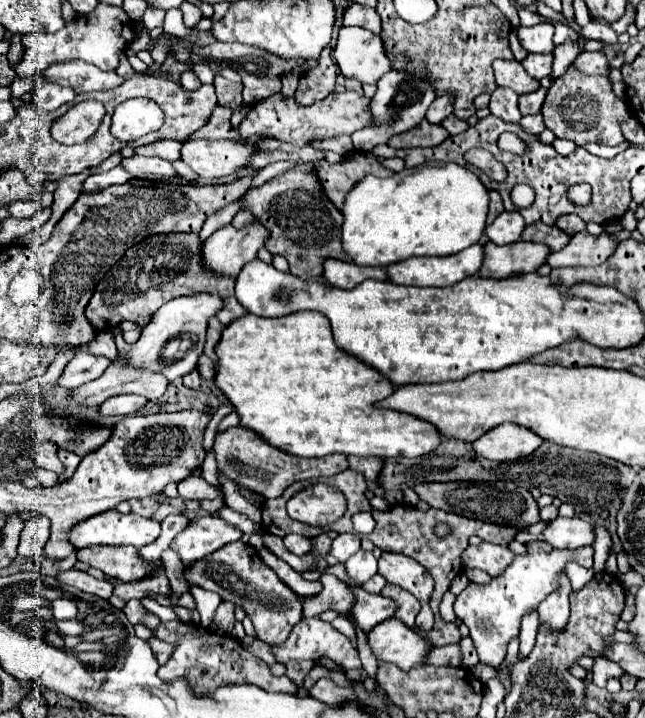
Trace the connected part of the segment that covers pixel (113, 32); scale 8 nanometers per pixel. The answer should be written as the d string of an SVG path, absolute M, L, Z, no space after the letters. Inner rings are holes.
M98 4L94 12L86 16L78 16L70 24L66 24L62 30L48 34L26 34L22 38L24 54L18 64L14 64L14 72L20 78L36 78L42 70L50 68L52 64L66 62L66 60L82 60L92 62L96 66L102 66L102 70L116 70L120 64L120 54L126 50L128 44L134 40L134 26L128 14L110 4Z

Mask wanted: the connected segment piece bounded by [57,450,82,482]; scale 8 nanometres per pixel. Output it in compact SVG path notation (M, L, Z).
M58 450L58 457L62 462L64 462L64 474L60 476L60 482L64 482L64 480L70 480L72 478L72 474L74 474L74 470L76 470L76 466L80 464L80 460L82 458L78 458L74 452L68 452L68 450Z

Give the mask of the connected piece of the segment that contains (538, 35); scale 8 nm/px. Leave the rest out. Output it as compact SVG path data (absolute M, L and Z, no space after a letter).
M548 22L536 24L536 26L532 26L532 28L520 26L516 32L518 32L520 44L522 44L528 52L550 54L550 52L554 52L554 48L556 48L556 44L554 44L554 40L552 40L552 36L554 36L554 26L548 24Z

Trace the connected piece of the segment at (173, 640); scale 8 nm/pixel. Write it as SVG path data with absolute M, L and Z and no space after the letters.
M172 620L172 622L162 622L154 634L156 638L174 646L170 660L164 666L160 666L158 676L162 680L174 680L178 676L186 676L190 680L190 686L196 690L196 694L214 692L222 684L256 684L268 692L296 692L296 686L288 676L274 676L268 664L254 658L250 652L244 652L244 648L238 642L234 642L234 646L230 642L228 646L226 636L202 630L202 626L192 626L180 620Z

